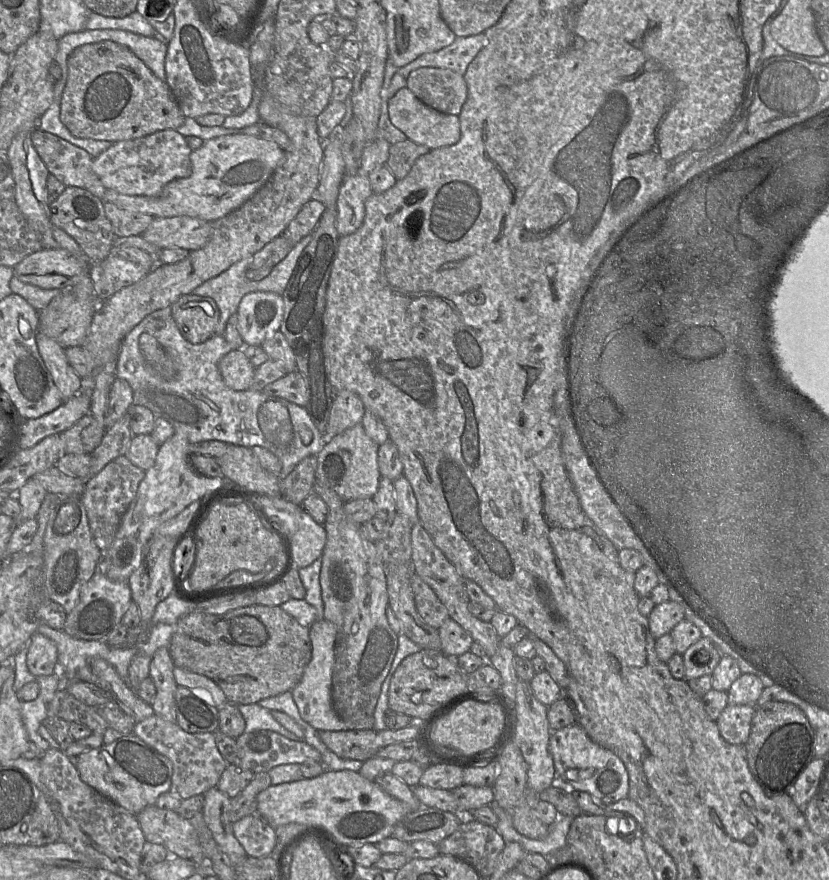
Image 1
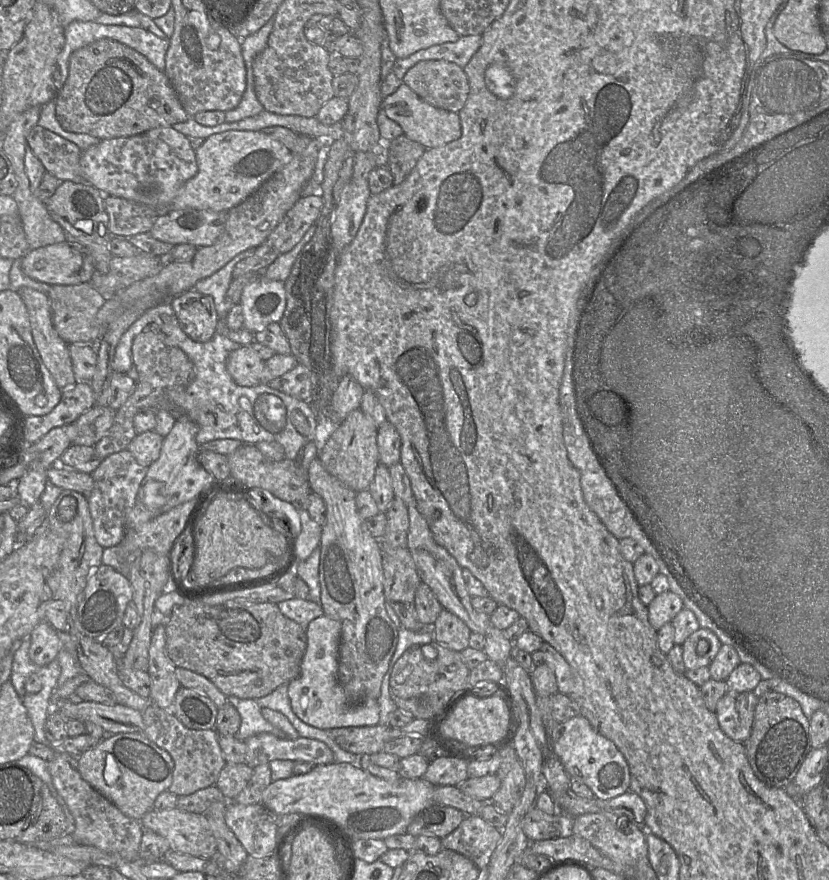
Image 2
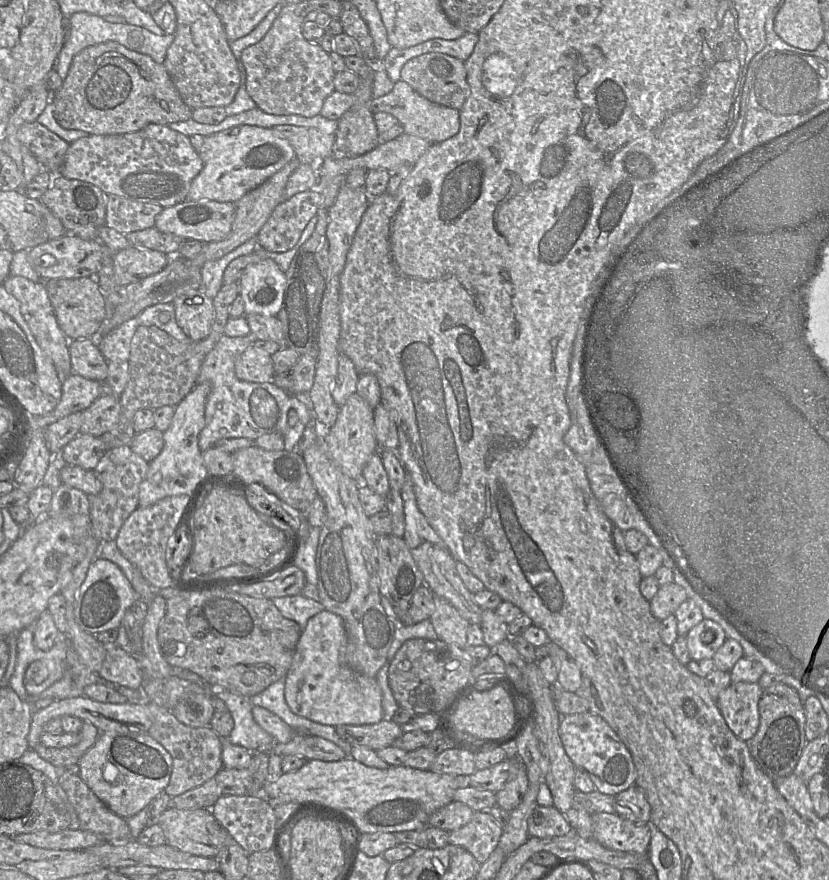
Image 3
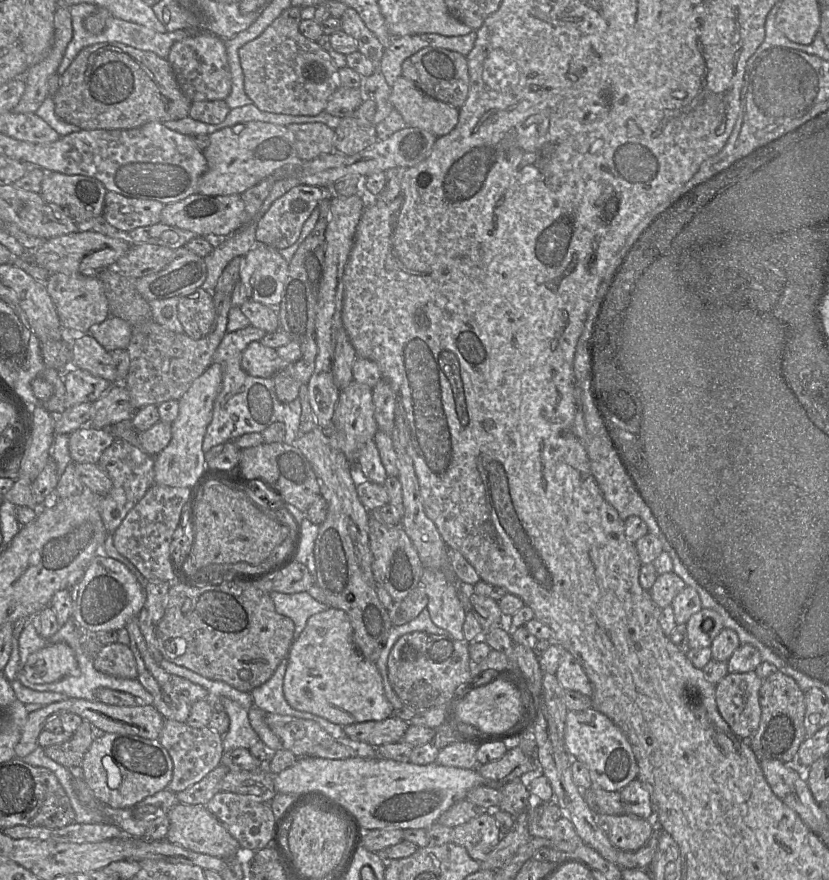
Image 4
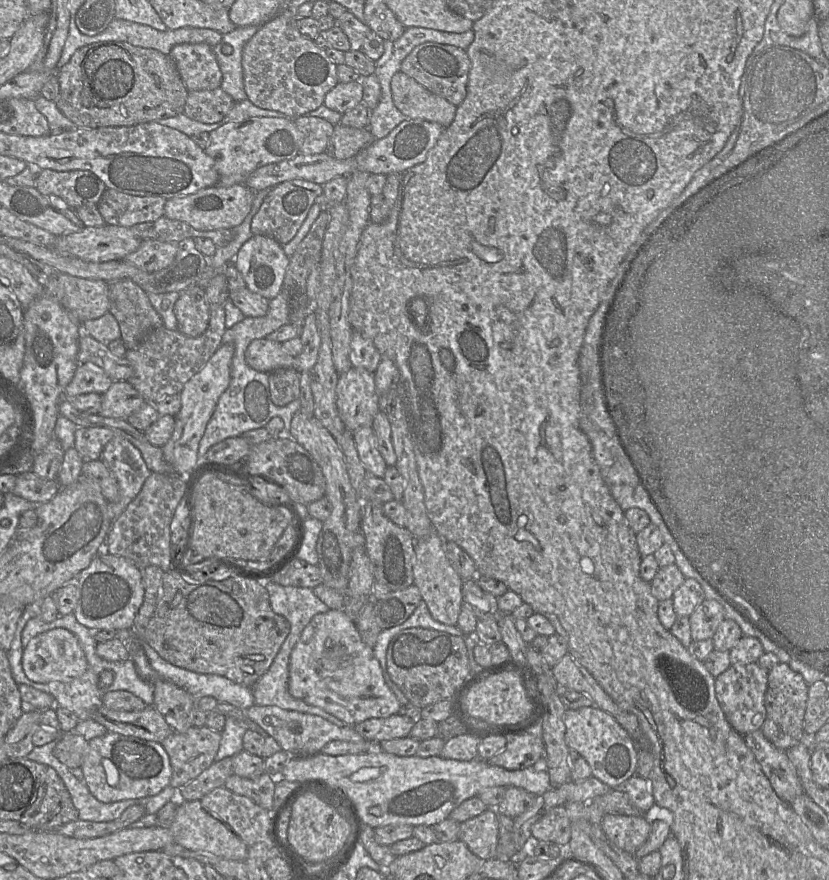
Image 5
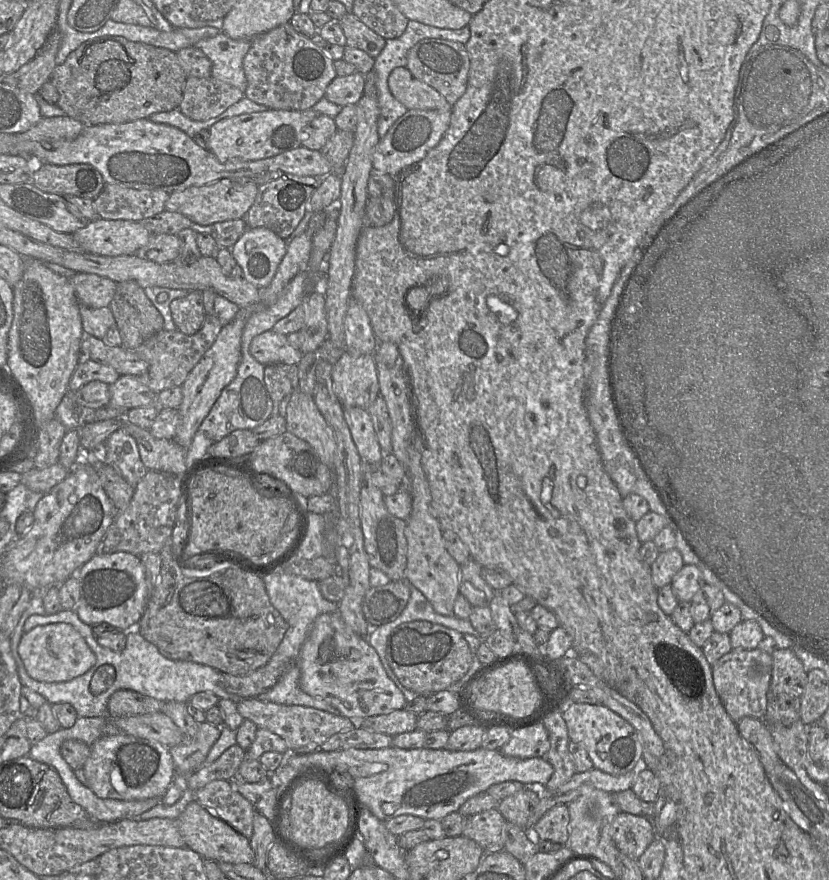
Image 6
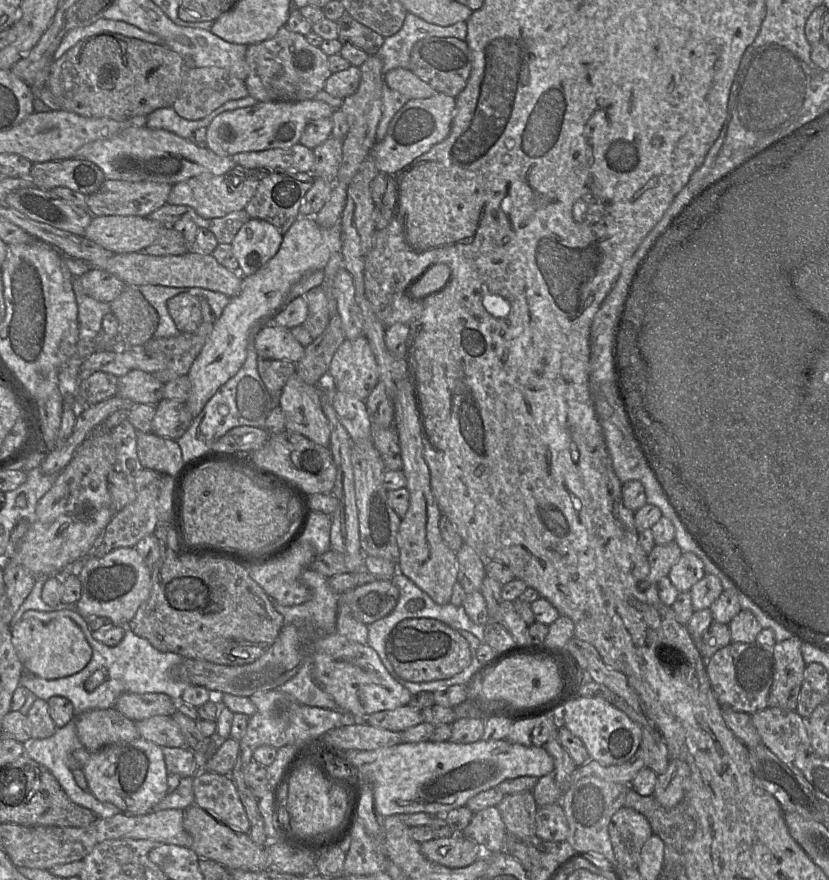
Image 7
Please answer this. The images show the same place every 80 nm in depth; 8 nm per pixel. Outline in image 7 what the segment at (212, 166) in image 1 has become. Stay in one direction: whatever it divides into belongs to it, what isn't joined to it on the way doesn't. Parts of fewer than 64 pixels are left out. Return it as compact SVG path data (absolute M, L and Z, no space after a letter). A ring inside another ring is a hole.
M315 98L297 102L258 102L253 106L224 111L216 116L207 127L207 147L219 156L276 148L290 148L300 142L301 135L308 123L317 119L331 117L334 111L335 109L329 104Z

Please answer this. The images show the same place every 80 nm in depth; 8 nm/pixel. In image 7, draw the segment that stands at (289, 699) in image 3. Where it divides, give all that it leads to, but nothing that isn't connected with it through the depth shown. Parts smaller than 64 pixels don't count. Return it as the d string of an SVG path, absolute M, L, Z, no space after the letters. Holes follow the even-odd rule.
M333 632L311 642L311 653L316 683L334 699L339 709L361 722L372 713L393 710L411 700L411 692L390 675L378 653L368 644L350 641Z

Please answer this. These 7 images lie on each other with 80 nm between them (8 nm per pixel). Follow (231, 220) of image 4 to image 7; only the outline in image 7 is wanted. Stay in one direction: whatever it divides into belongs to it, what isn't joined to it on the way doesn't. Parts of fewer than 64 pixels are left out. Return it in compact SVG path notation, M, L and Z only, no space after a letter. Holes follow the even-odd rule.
M203 173L172 186L167 203L192 207L203 218L221 218L231 212L245 209L255 195L259 178L238 175L241 173L214 175Z

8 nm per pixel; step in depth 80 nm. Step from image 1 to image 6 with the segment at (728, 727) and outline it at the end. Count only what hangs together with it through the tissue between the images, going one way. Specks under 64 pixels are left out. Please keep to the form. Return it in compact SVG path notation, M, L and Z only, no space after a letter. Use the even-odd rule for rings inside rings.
M758 647L751 650L732 649L713 666L713 683L725 711L737 723L744 717L762 720L766 714L767 692L772 678L773 658Z

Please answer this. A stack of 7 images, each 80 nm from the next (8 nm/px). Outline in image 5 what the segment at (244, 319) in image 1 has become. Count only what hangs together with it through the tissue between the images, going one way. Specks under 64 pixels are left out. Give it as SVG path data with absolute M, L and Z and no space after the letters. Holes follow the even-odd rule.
M252 235L241 246L233 263L251 292L271 300L282 291L289 257L276 240Z

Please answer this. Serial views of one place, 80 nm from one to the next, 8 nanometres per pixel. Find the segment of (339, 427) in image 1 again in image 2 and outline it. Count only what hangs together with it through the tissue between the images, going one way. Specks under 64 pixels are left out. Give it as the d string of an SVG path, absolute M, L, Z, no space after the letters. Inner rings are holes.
M345 375L337 380L330 405L330 420L341 423L350 412L359 409L364 393L362 386L351 376Z

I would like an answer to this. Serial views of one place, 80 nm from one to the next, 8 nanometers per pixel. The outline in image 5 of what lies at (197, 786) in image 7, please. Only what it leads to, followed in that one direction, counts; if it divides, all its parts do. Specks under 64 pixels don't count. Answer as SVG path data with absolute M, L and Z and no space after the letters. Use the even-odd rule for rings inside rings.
M222 786L204 795L200 803L203 809L225 823L248 847L268 840L274 814L252 799Z

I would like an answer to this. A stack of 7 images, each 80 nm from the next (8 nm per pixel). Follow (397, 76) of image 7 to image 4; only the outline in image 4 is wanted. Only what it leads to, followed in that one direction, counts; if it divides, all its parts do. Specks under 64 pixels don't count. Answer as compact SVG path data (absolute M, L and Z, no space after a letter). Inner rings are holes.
M402 75L395 81L389 100L408 126L424 129L437 137L450 133L459 120L459 109L427 95L412 80Z

